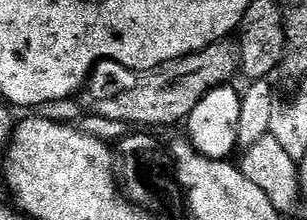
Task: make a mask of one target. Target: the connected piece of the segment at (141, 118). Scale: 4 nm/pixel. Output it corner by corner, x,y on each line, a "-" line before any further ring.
229,42
208,44
203,50
189,52
146,72
132,72
114,60
98,60
87,80
87,108
94,116
115,118
115,122
130,126
138,124
141,130
157,130
153,128
164,124
180,125
204,95
215,87
228,85
238,72
237,50

